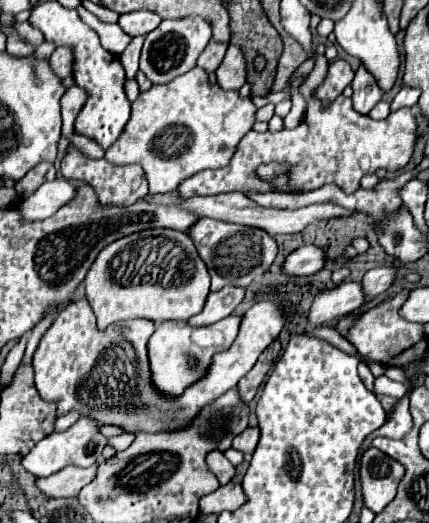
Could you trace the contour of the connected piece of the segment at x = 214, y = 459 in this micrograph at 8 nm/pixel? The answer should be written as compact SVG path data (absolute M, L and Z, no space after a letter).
M218 449L208 451L208 455L206 455L206 465L208 465L208 469L218 477L220 485L226 485L226 483L234 477L234 473L236 473L234 465L232 465L232 463L224 457L224 453L218 451Z

